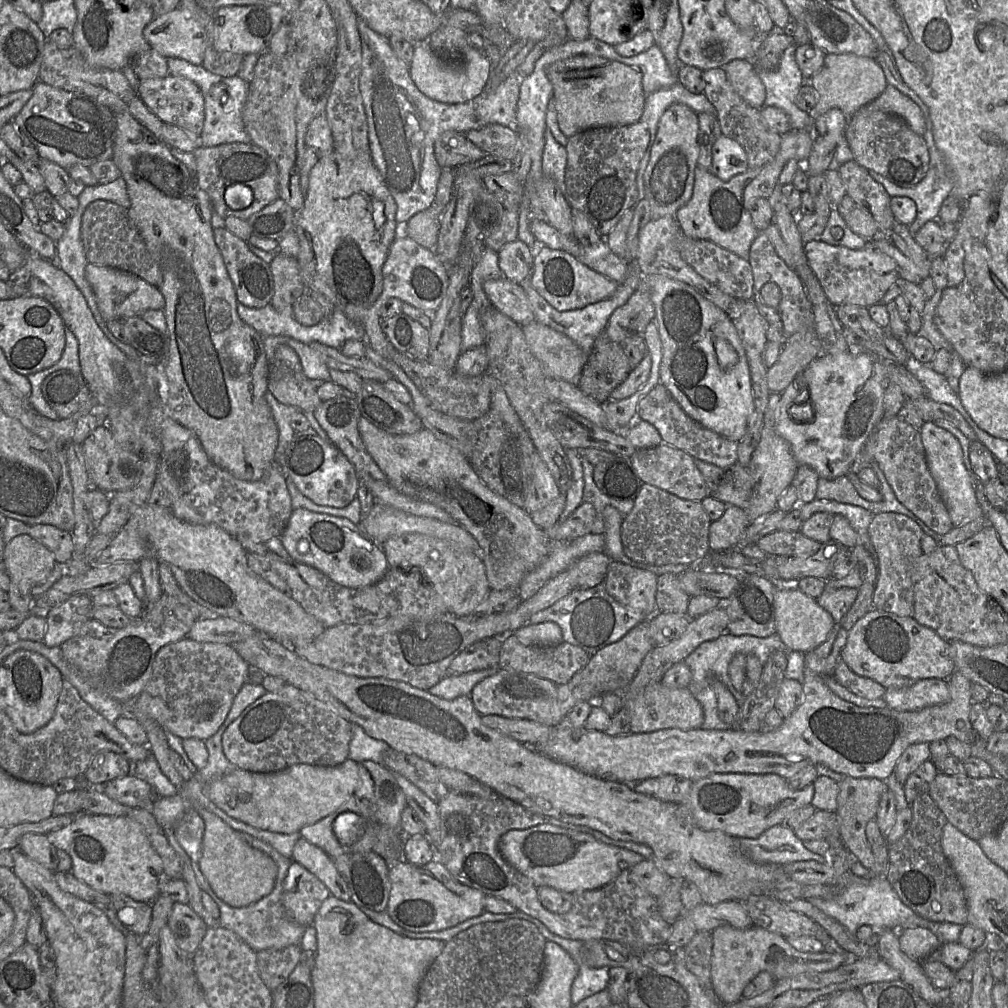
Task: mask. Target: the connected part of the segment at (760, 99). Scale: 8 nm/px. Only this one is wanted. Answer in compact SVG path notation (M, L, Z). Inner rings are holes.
M735 59L722 66L727 78L738 95L750 106L762 108L766 91L751 60Z

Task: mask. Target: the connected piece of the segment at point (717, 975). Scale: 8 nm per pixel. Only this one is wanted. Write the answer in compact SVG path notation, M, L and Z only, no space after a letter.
M729 925L715 928L712 934L712 955L710 963L711 988L722 1005L738 1002L745 986L761 971L767 971L775 980L793 977L806 972L820 973L833 971L845 963L858 959L849 952L801 952L794 949L779 934L763 928L751 926L736 929Z

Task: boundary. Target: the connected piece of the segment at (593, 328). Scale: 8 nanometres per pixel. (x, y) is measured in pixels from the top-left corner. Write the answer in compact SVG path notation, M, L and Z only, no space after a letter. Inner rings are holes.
M630 268L628 277L622 282L618 283L618 287L615 293L604 300L590 304L582 309L576 309L571 311L558 311L551 306L538 292L533 288L531 284L531 277L528 277L521 283L524 289L535 320L553 328L554 330L564 333L575 341L578 346L583 350L585 354L590 355L596 338L605 330L610 317L613 312L620 306L624 305L631 295L639 288L639 280L641 274L633 268Z

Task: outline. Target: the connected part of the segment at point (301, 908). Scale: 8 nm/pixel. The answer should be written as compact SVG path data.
M291 861L286 878L283 883L282 901L288 917L295 923L304 927L313 925L314 916L323 901L331 895L325 884L313 873L296 861Z

